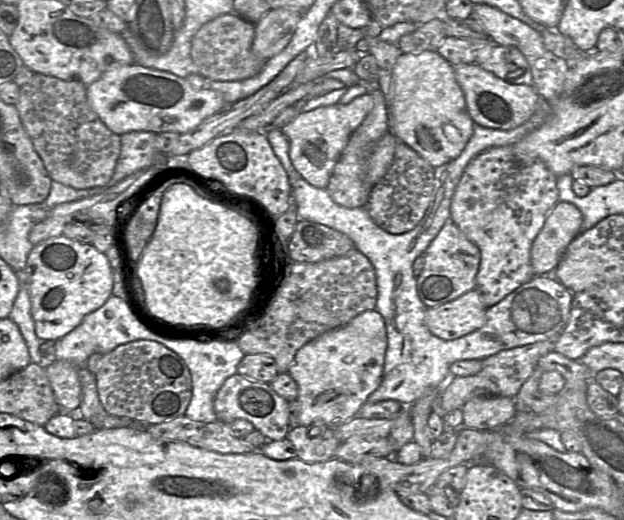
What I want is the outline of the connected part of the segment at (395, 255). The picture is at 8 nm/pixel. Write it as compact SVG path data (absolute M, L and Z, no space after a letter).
M541 98L538 105L537 105L537 108L536 108L535 112L532 114L532 116L525 123L523 123L522 125L518 126L515 129L498 130L498 129L482 127L480 125L477 125L474 123L473 135L470 138L470 140L468 141L464 150L460 153L460 155L458 157L456 157L455 159L449 161L448 163L445 163L445 164L435 168L434 190L432 193L432 199L430 201L429 207L428 207L425 215L423 216L421 221L412 230L405 232L405 233L402 233L402 234L392 234L392 233L382 229L369 216L365 207L347 208L347 207L344 207L344 206L341 206L341 205L335 203L333 201L333 199L331 198L331 196L328 193L326 188L317 188L317 187L311 185L301 175L300 175L300 177L298 177L296 179L290 180L292 203L294 204L294 206L297 210L297 214L298 214L299 218L305 219L305 220L310 220L310 221L317 222L320 224L324 224L326 226L329 226L330 228L333 228L337 231L340 231L340 232L346 234L347 236L349 236L352 239L352 241L355 244L355 247L359 251L361 251L371 261L372 265L374 266L375 273L376 273L376 281L377 281L377 303L376 303L375 310L377 310L382 315L382 317L384 318L384 321L385 321L386 334L387 334L387 350L386 350L385 360L384 360L384 370L383 370L382 381L381 381L379 387L368 397L367 402L377 403L377 402L385 401L385 400L395 400L395 401L399 402L403 406L403 408L409 407L417 399L422 397L428 390L431 390L433 388L438 388L438 389L440 389L440 394L441 394L443 389L444 389L445 383L448 382L449 379L453 379L454 377L456 377L450 373L450 366L452 363L454 363L456 361L471 360L471 359L482 360L484 358L492 356L492 355L494 355L500 351L503 351L503 350L513 349L516 347L525 346L528 344L532 344L535 342L539 342L539 341L543 341L543 340L547 340L547 339L551 339L551 338L558 339L558 337L564 331L564 329L568 323L569 316L570 316L570 311L571 311L571 306L572 306L572 301L573 301L573 293L570 290L568 290L565 286L563 286L558 280L556 280L554 277L554 273L552 272L550 275L535 276L530 281L521 285L519 288L517 288L512 293L507 295L504 299L502 299L500 302L498 302L494 306L488 307L487 311L486 311L486 323L480 329L473 331L473 332L471 332L467 335L464 335L462 337L459 337L457 339L454 339L454 340L444 340L442 338L435 336L433 333L431 333L431 331L428 329L428 327L426 325L425 316L426 316L427 307L419 298L419 295L417 292L417 277L413 273L413 263L416 260L416 258L419 257L420 255L424 255L425 251L427 250L429 245L432 243L432 241L436 238L436 236L438 235L440 230L450 220L450 208L451 208L452 197L453 197L455 188L456 188L457 184L459 183L461 176L462 176L466 166L468 165L468 163L474 157L476 157L478 154L480 154L480 153L482 153L482 152L484 152L492 147L514 145L515 143L517 143L518 141L523 139L531 131L538 128L540 125L542 125L545 122L545 120L549 117L550 114L551 114L551 106L550 106L549 102L547 100L542 100L542 98Z

